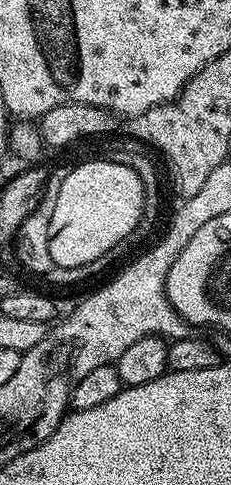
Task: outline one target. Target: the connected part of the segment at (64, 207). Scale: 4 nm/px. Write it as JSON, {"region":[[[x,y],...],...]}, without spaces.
{"region":[[[109,157],[102,159],[90,159],[87,163],[82,163],[79,167],[69,168],[66,171],[64,181],[60,185],[60,194],[56,196],[56,209],[52,212],[52,225],[48,228],[48,250],[52,252],[52,261],[55,267],[72,267],[88,265],[89,262],[96,260],[104,253],[108,253],[118,244],[125,244],[126,238],[133,236],[137,229],[137,223],[140,221],[145,209],[145,189],[141,184],[140,177],[137,173],[126,165],[114,164]]]}

